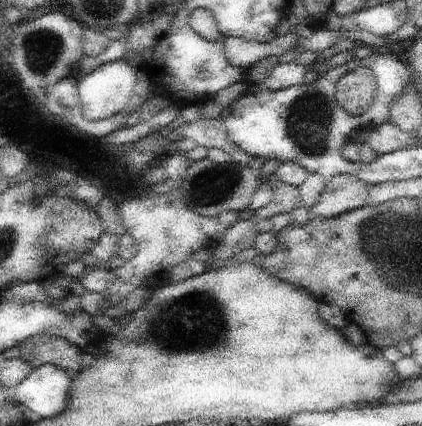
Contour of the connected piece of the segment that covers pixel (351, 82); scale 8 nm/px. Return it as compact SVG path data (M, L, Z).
M359 67L356 73L346 74L337 82L337 101L351 115L364 114L375 101L377 80L373 70Z

